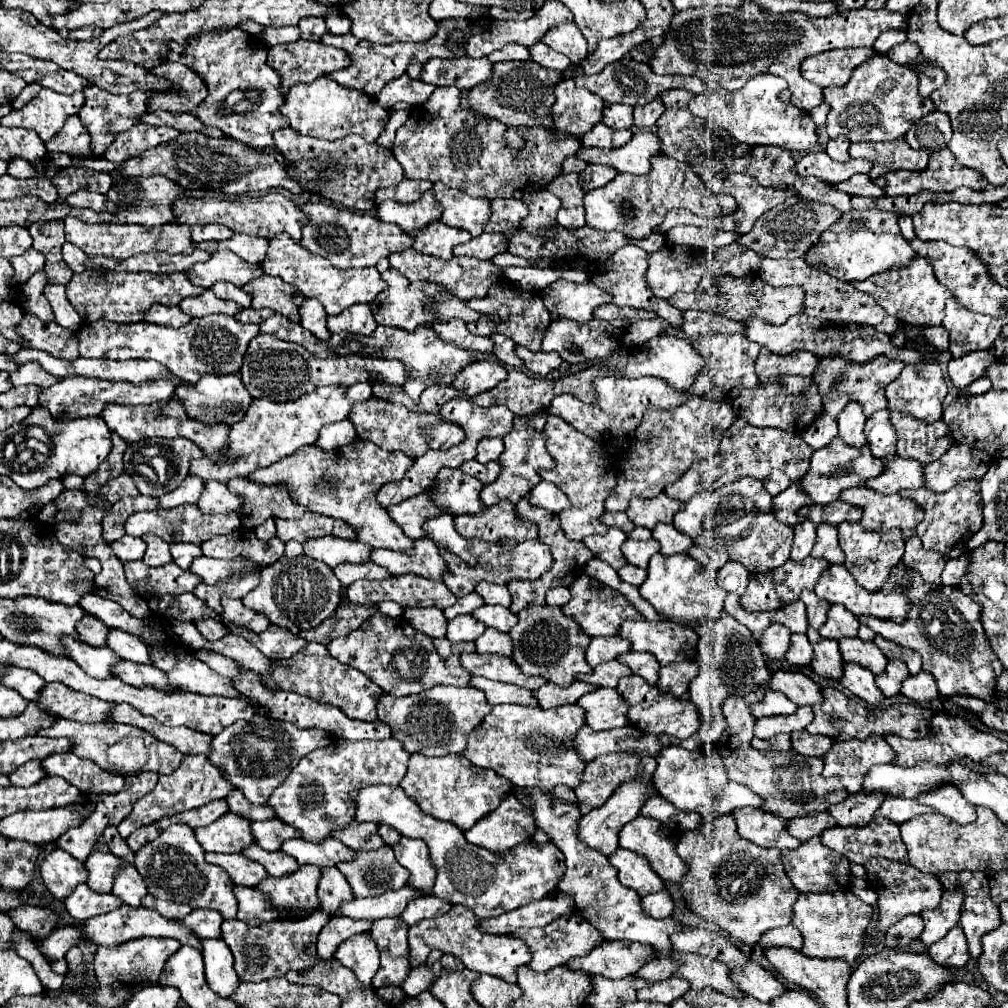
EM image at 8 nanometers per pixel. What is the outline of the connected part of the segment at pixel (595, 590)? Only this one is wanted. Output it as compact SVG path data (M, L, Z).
M580 575L570 585L570 593L572 593L572 599L562 607L562 613L572 617L588 637L614 635L618 631L618 627L622 625L622 621L626 621L626 619L642 619L642 615L634 609L634 605L630 605L630 601L626 597L618 595L618 591L598 583L596 579L590 579L588 575Z

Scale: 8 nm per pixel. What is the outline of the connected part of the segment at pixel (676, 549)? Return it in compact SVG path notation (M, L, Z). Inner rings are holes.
M658 523L656 529L652 529L652 537L656 541L660 541L660 553L666 557L678 555L678 553L688 553L690 545L694 545L690 537L676 531L674 525L666 525L666 523Z

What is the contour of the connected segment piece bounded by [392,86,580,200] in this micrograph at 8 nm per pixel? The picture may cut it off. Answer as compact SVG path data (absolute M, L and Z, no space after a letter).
M454 86L437 87L434 95L430 97L428 103L424 103L422 107L414 107L410 113L408 121L396 131L396 139L394 139L394 147L392 153L396 157L396 161L404 167L404 173L408 179L428 179L432 183L442 181L444 185L464 191L470 197L486 197L486 199L494 200L496 198L521 198L524 193L533 193L544 189L556 175L560 175L562 171L562 163L568 155L578 151L578 141L574 137L568 137L564 141L558 141L552 137L552 131L544 129L544 127L520 127L522 131L526 131L524 139L526 145L518 151L518 153L510 153L510 149L504 145L504 131L506 125L498 123L496 119L480 119L470 111L460 109L460 89Z

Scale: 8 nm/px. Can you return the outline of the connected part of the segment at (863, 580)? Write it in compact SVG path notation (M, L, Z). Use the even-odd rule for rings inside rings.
M842 523L838 525L838 539L840 547L846 553L846 569L854 577L854 581L864 587L866 591L878 591L884 583L890 571L900 563L904 555L904 539L900 529L890 529L890 531L864 531L860 523Z

